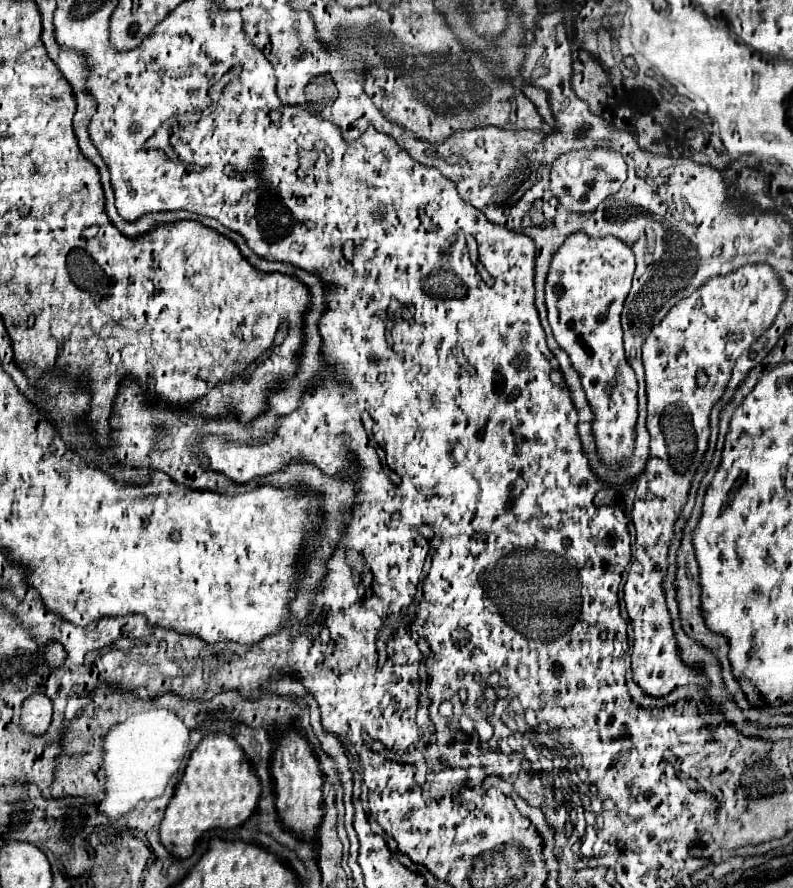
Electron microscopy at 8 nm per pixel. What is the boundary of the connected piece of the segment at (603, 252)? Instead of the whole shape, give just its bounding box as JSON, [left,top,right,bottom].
[545,233,637,471]

